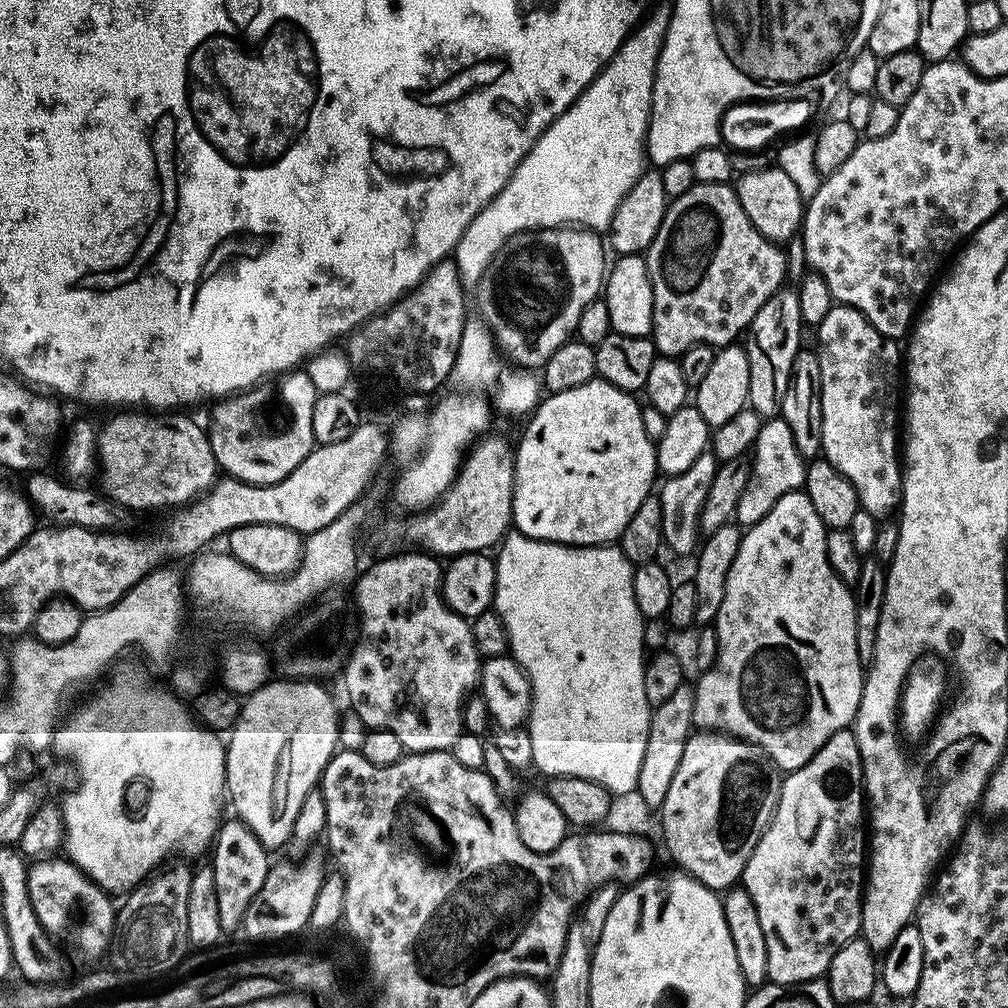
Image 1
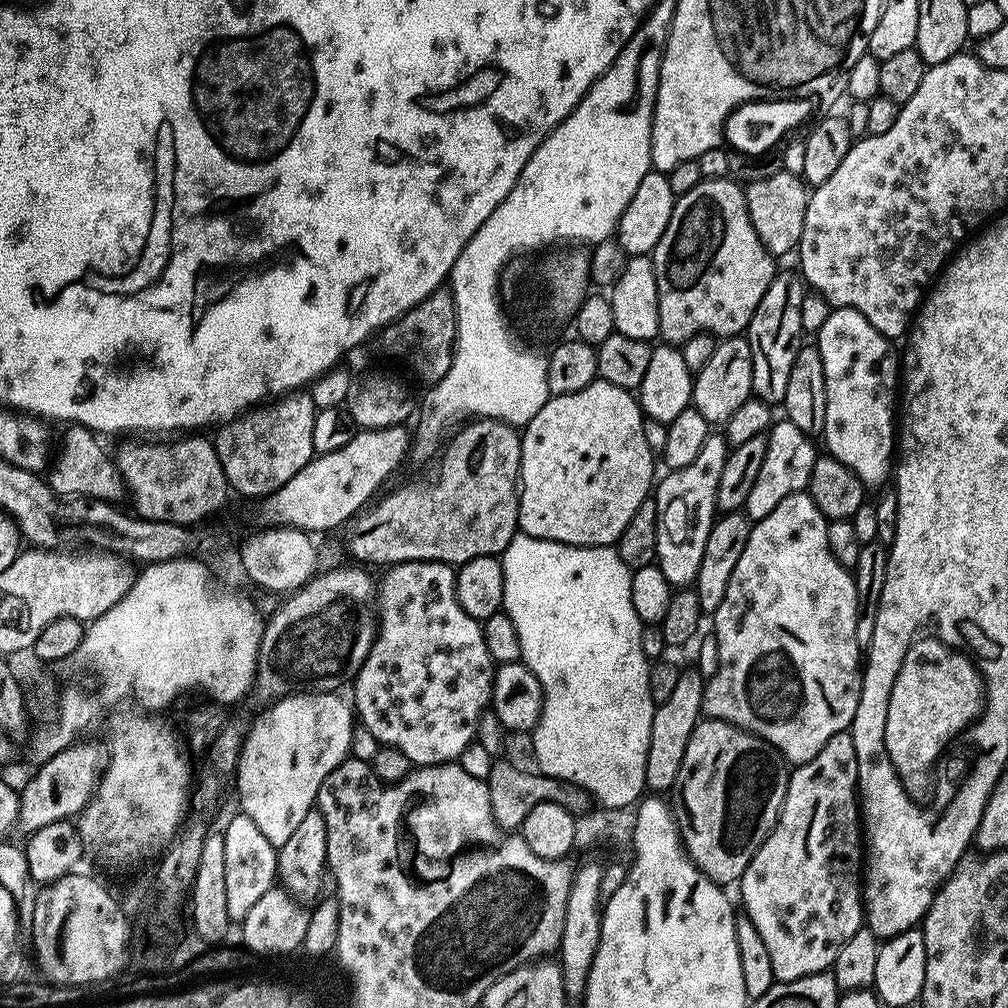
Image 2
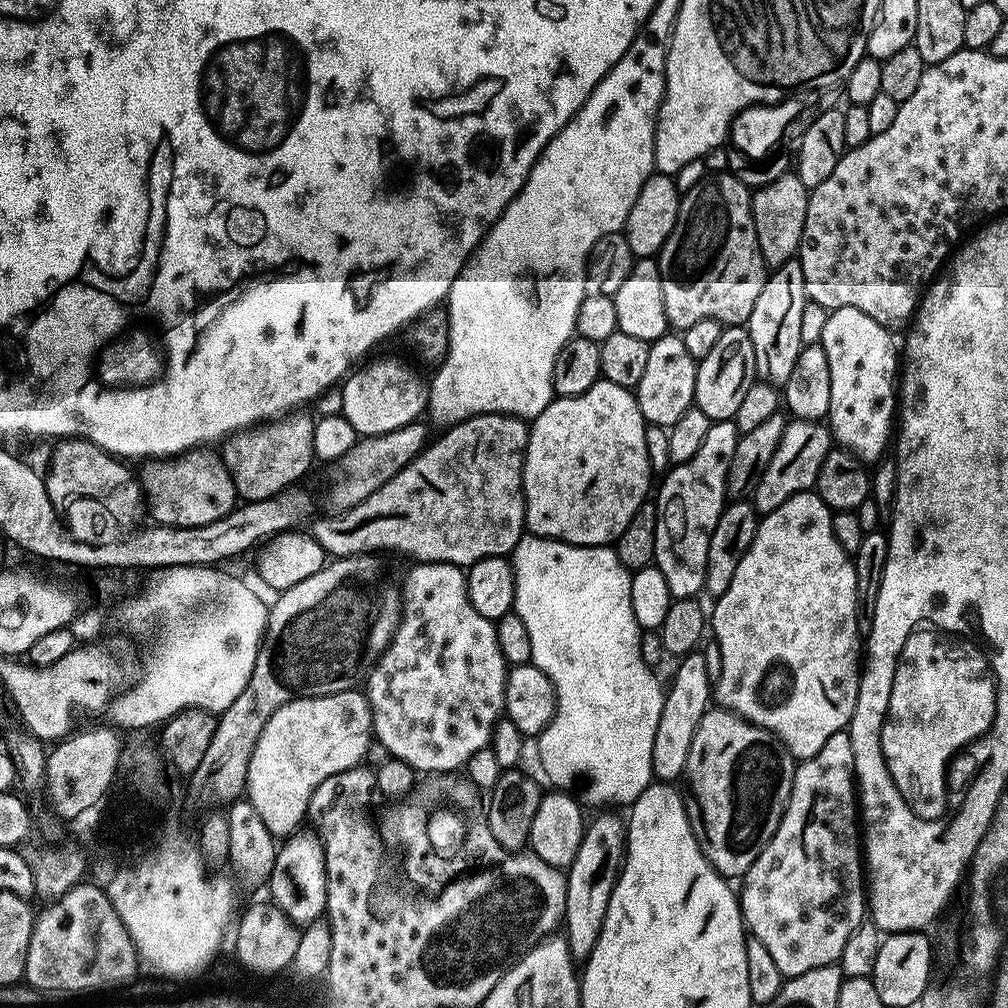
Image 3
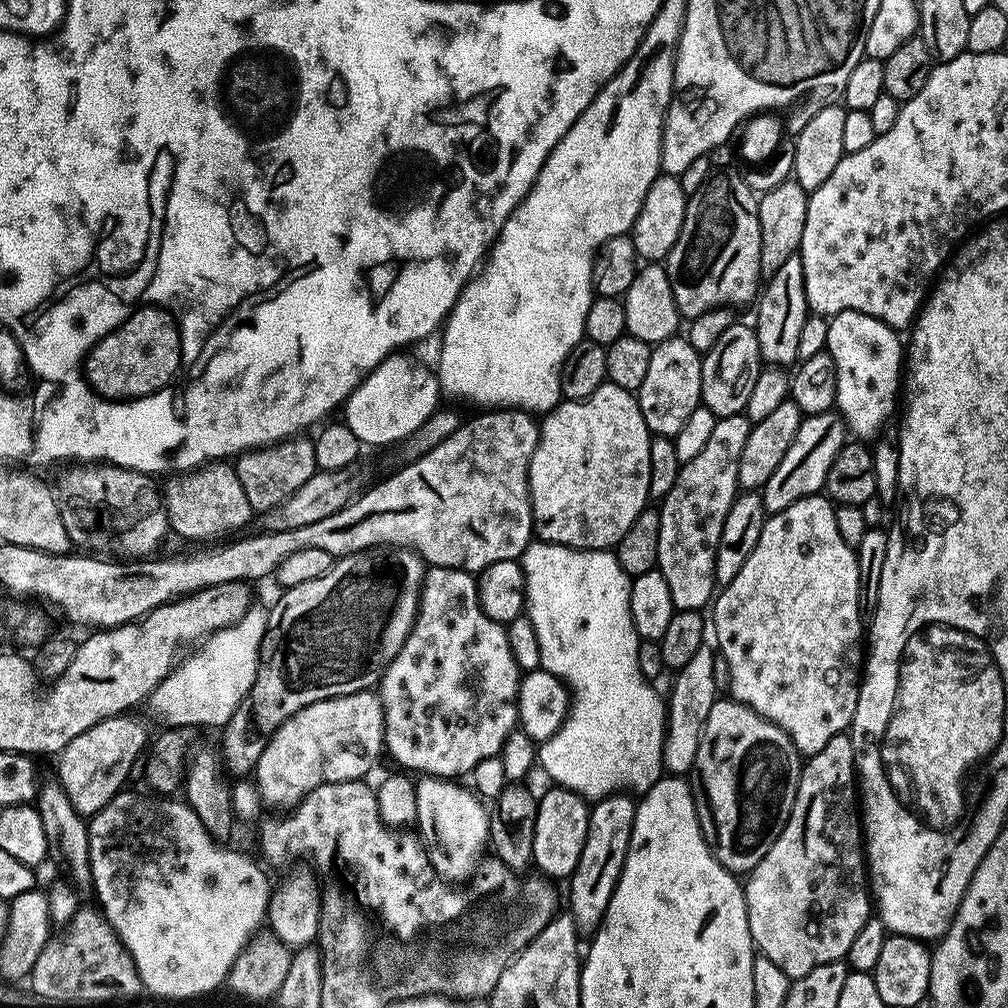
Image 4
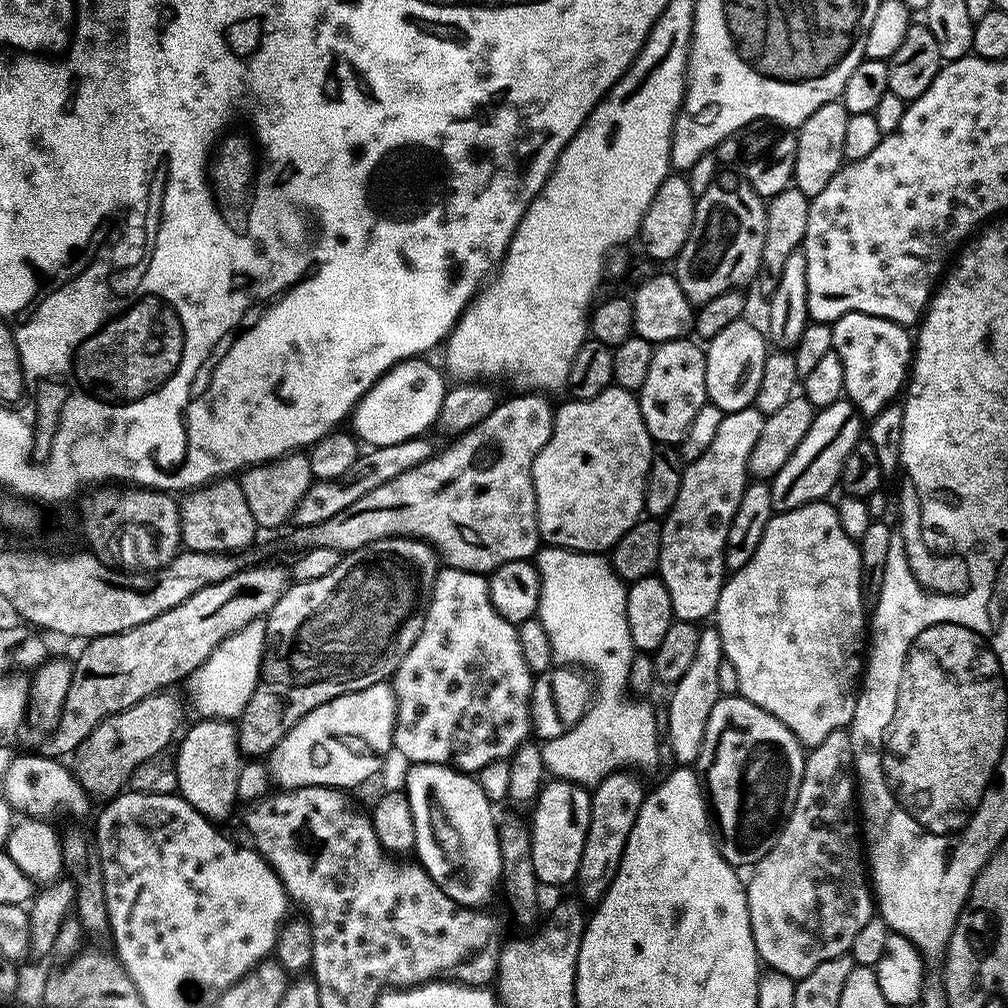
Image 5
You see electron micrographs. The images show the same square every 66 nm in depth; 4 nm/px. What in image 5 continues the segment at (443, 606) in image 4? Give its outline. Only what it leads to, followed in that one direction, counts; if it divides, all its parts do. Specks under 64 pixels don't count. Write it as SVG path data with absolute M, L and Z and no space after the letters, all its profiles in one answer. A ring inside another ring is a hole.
M447 566L437 571L422 634L410 646L410 654L402 658L391 681L396 694L397 753L400 751L412 764L447 764L476 774L490 762L508 760L529 739L534 673L526 666L526 658L522 658L516 629L517 625L506 622L494 610L487 575Z

